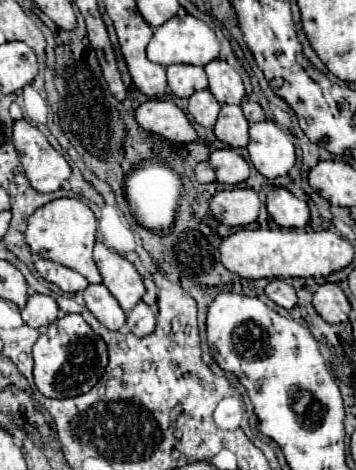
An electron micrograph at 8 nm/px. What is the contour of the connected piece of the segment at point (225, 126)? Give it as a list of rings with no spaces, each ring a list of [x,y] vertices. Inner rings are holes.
[[[221,105],[217,123],[213,127],[215,137],[229,147],[245,147],[249,143],[249,123],[243,117],[243,111],[239,105]]]

